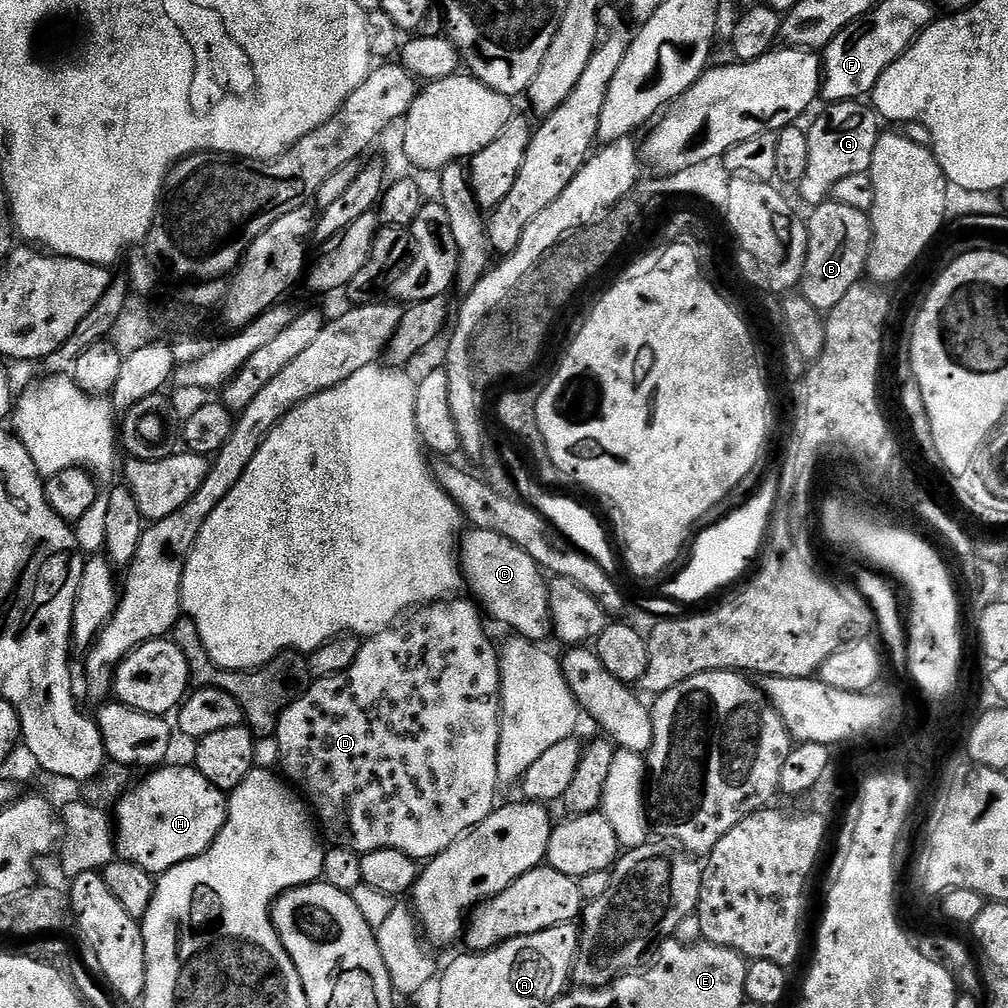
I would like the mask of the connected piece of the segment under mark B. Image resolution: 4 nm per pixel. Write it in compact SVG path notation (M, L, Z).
M831 198L811 209L812 217L806 221L808 249L804 276L798 288L821 314L826 314L850 291L850 286L861 283L868 266L868 255L872 249L872 222L869 213L842 206L842 202Z

